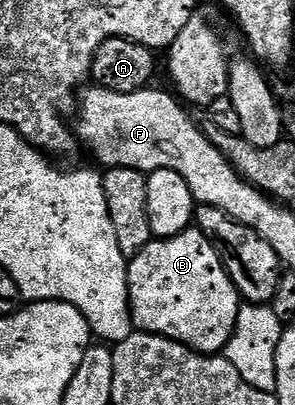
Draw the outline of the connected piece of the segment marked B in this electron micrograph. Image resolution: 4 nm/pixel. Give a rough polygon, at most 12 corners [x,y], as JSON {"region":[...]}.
{"region":[[198,229],[129,259],[141,333],[225,351],[240,295]]}

